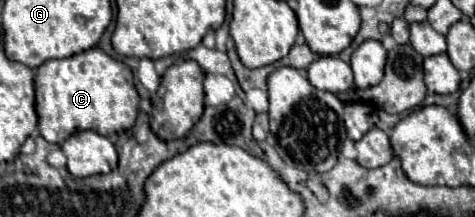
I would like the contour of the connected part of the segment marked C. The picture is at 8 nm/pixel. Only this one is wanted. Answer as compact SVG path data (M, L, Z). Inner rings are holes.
M93 47L67 59L45 61L37 69L35 109L39 115L39 131L49 143L63 143L69 135L83 129L109 137L135 125L139 93L131 69L125 63L111 59L103 49Z

